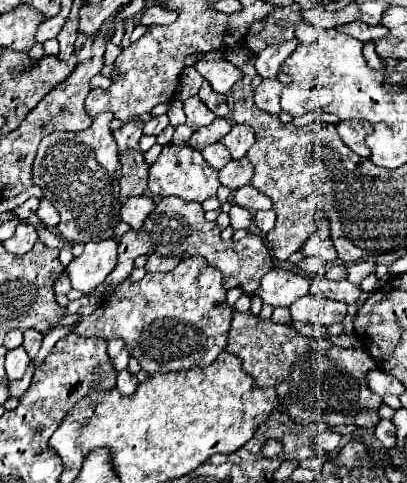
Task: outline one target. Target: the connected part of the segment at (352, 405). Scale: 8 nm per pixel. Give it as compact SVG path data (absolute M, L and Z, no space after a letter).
M234 311L234 319L230 325L230 333L228 333L228 353L236 355L242 359L242 367L244 371L248 371L248 375L252 375L256 379L256 385L270 385L276 389L280 405L284 409L288 409L288 415L302 425L310 425L310 423L318 423L318 421L326 421L330 417L330 413L340 413L346 417L358 417L358 415L366 415L366 419L352 419L356 425L364 423L368 427L376 425L380 421L378 417L378 409L382 405L382 397L378 397L376 393L370 391L366 375L368 371L376 369L374 359L368 355L368 351L364 351L364 347L360 347L360 343L356 343L354 347L338 347L326 339L316 339L316 337L308 337L298 333L294 327L288 325L278 325L272 319L262 319L262 317L254 317L250 311L248 313L238 313Z

